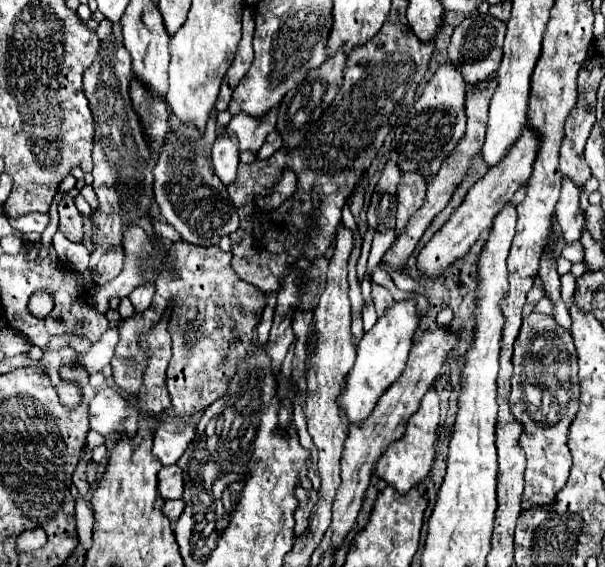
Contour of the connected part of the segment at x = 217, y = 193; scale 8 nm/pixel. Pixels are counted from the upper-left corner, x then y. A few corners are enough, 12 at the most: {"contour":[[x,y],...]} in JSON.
{"contour":[[182,126],[154,168],[160,214],[184,242],[238,230],[206,134]]}

